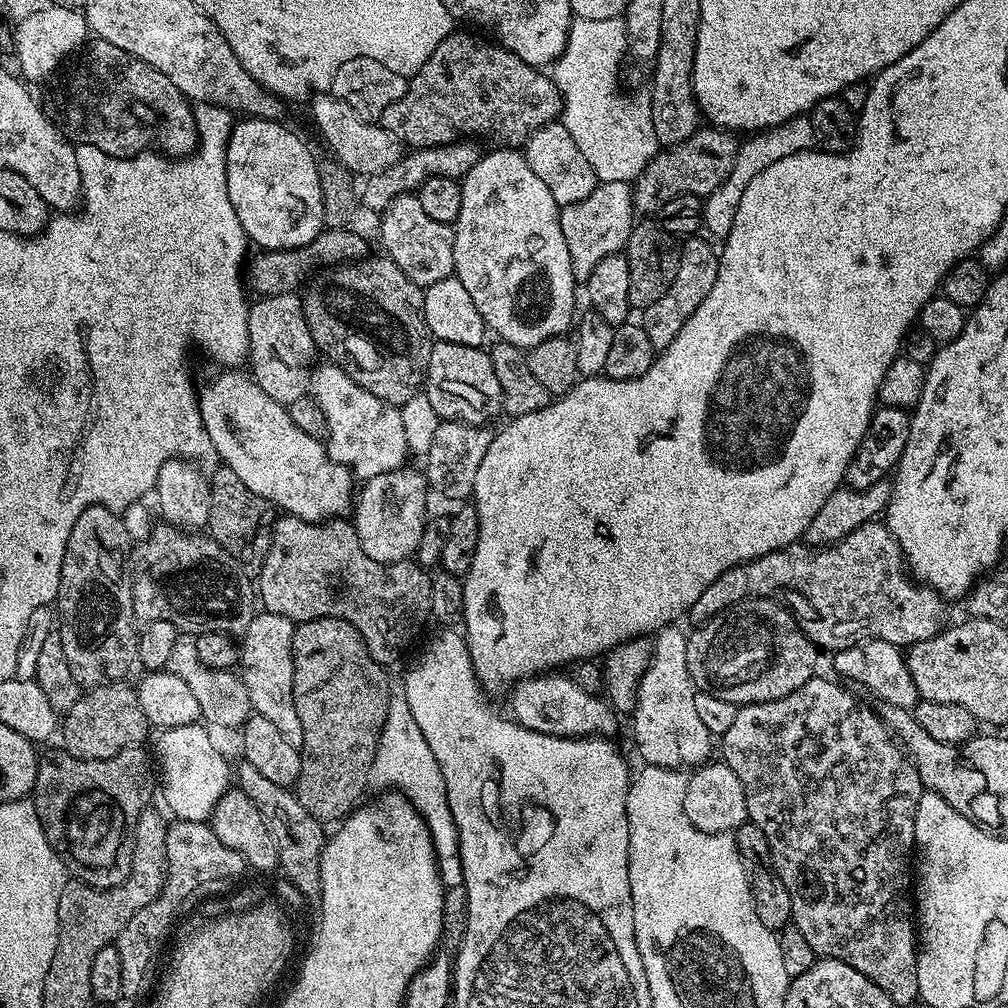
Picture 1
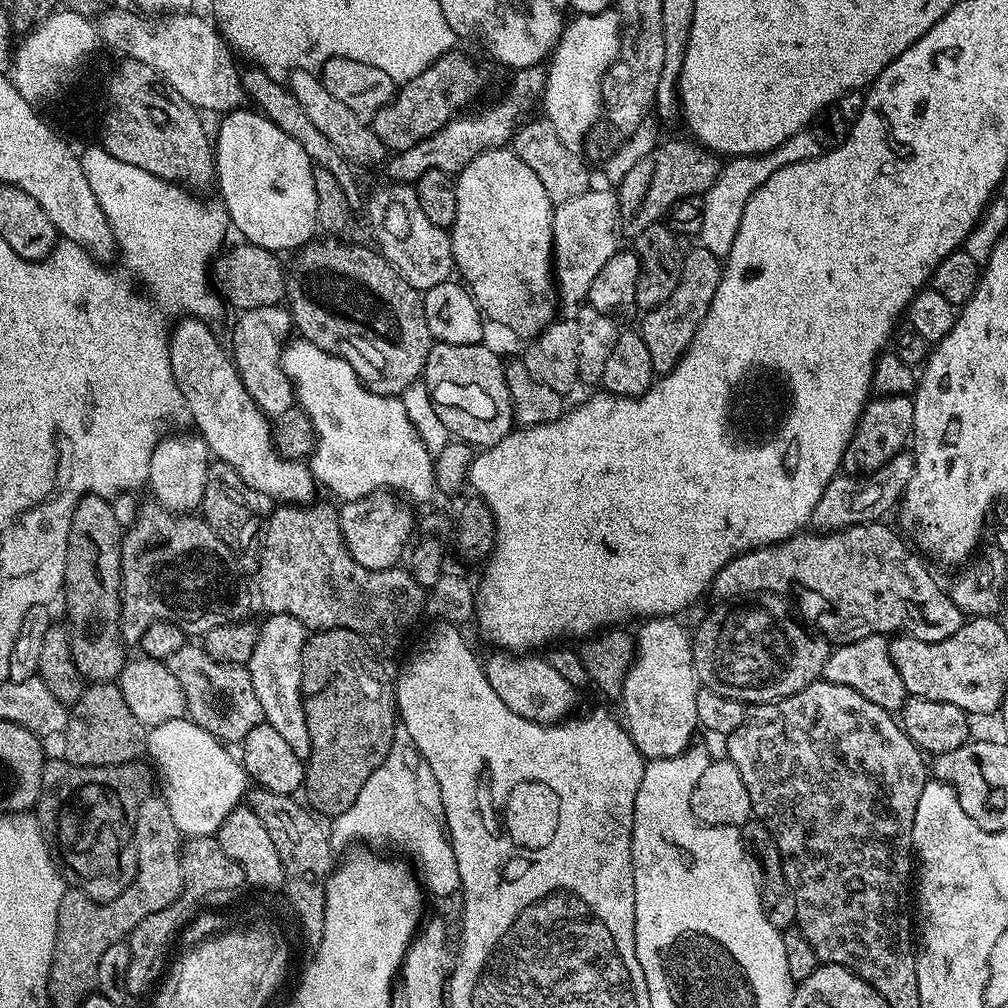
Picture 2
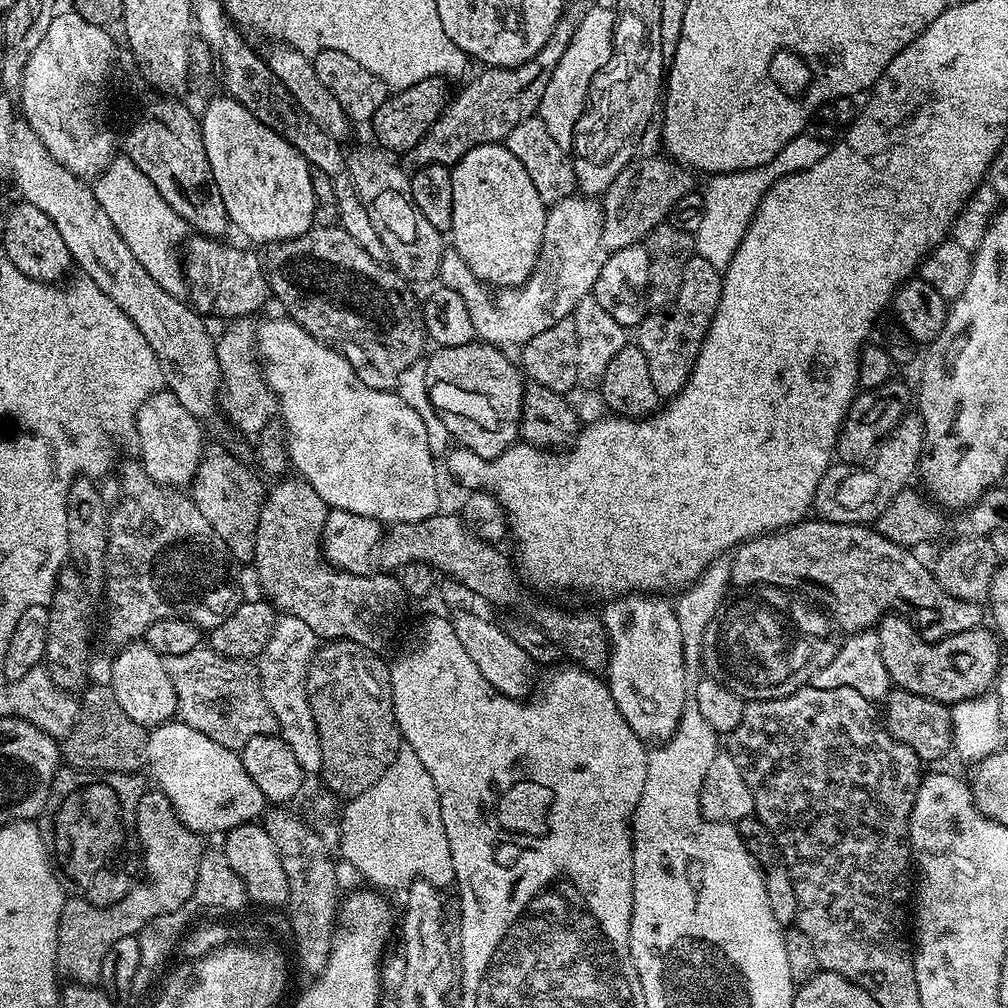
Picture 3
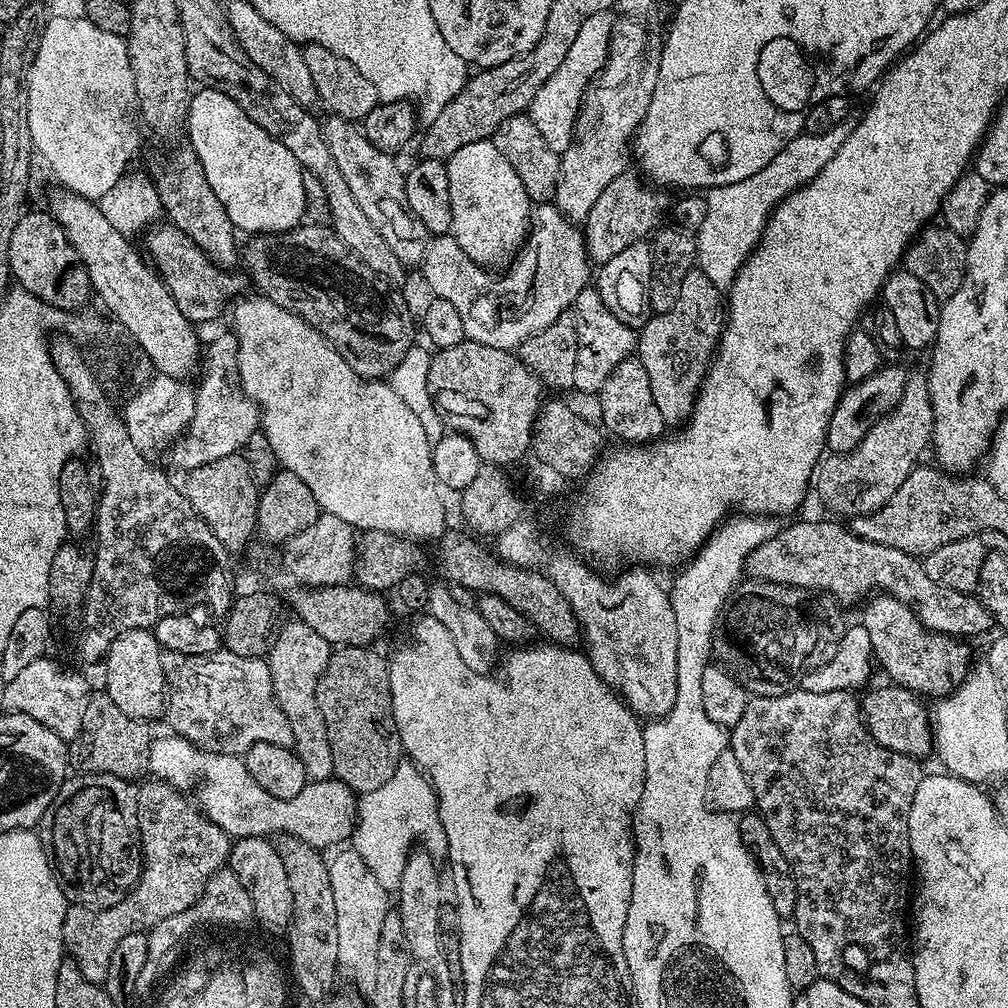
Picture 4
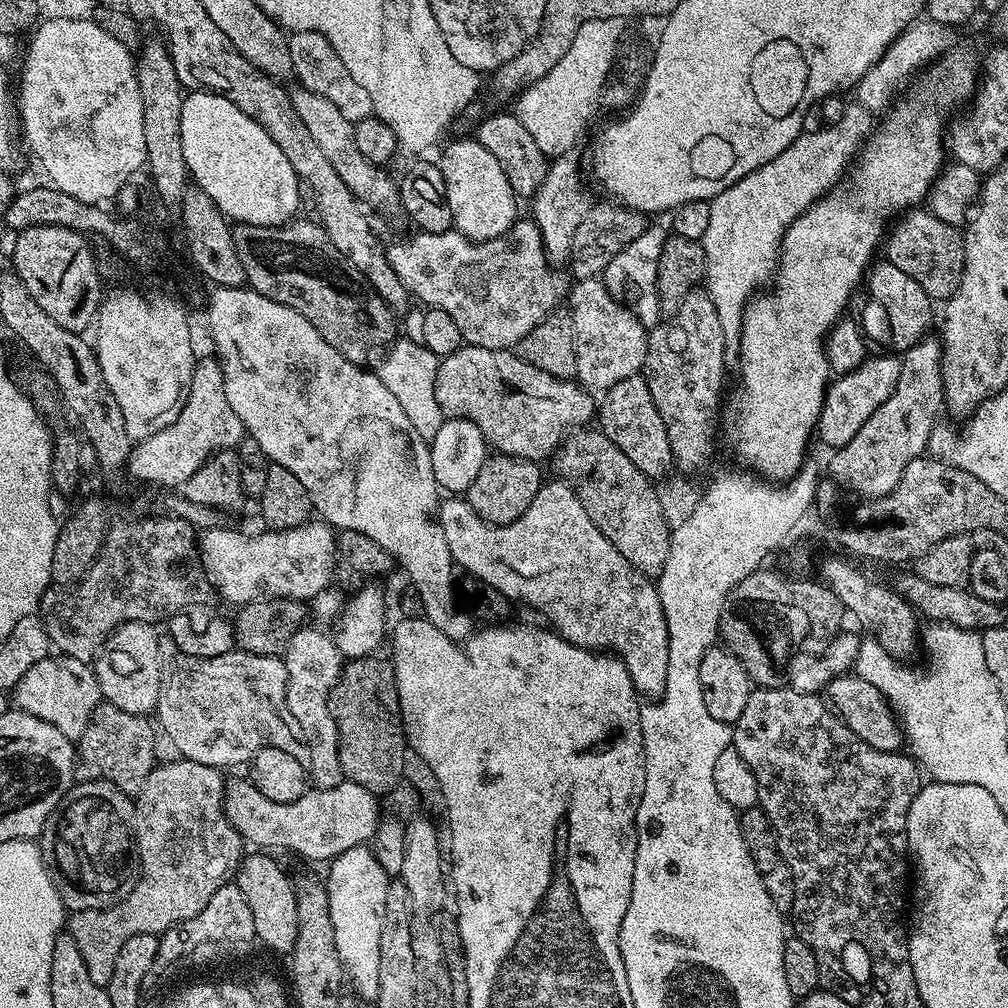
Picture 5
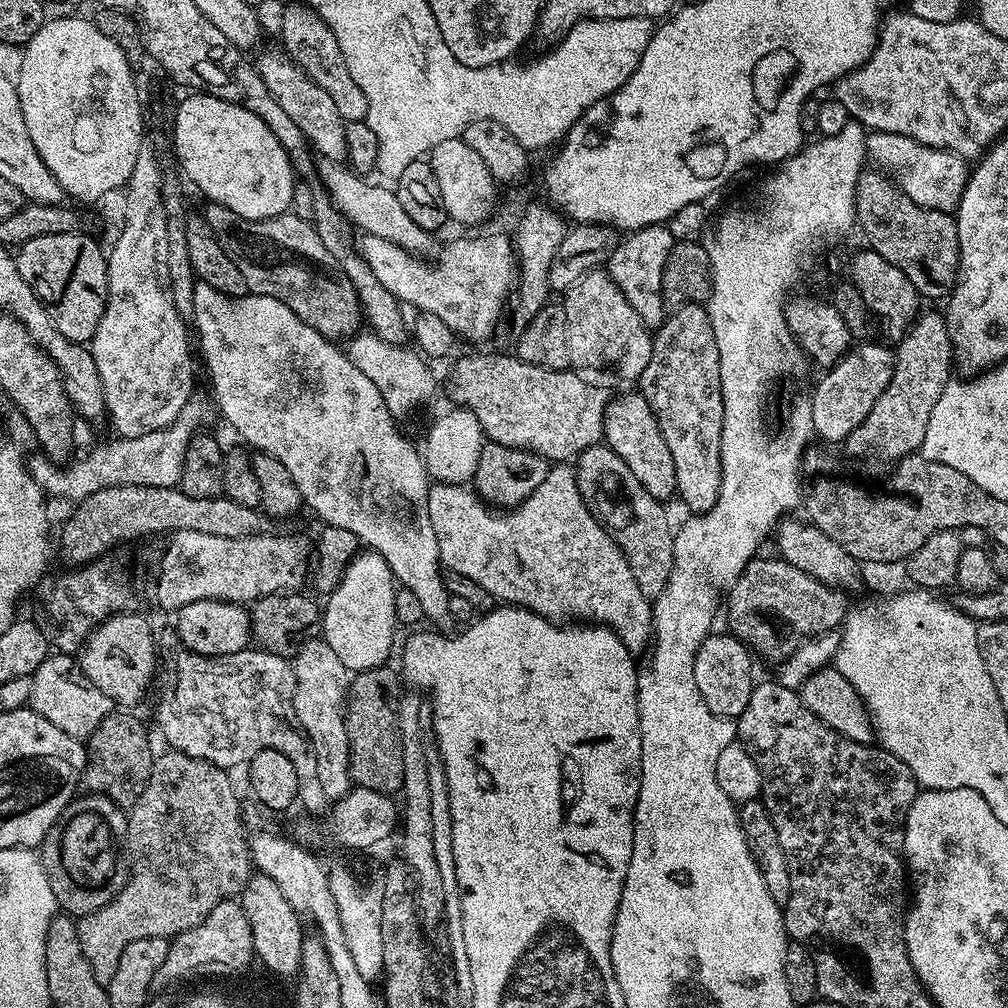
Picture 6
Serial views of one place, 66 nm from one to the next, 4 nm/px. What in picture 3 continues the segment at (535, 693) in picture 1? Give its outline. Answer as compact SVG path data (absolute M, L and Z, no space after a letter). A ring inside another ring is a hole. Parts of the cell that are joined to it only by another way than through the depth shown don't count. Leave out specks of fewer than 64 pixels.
M479 611L457 612L451 617L454 626L454 634L458 634L460 651L470 654L470 662L478 666L478 671L482 673L482 678L490 682L493 693L509 700L518 700L529 695L528 675L534 669L534 662L526 654L526 650L521 650L514 646L510 638L506 638L503 627L499 623L487 620L484 616L479 616Z

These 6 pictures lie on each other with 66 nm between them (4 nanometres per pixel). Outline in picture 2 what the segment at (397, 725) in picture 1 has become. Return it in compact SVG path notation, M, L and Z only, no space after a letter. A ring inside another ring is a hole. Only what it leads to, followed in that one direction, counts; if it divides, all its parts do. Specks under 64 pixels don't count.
M407 738L393 741L382 766L366 778L366 786L362 786L358 798L354 798L354 806L331 817L328 841L333 850L340 850L355 840L376 850L388 847L409 852L416 859L415 871L423 887L431 895L433 892L436 896L452 896L461 891L458 862L454 858L452 841L448 839L438 778L434 778L434 770L430 770L426 758L422 758Z

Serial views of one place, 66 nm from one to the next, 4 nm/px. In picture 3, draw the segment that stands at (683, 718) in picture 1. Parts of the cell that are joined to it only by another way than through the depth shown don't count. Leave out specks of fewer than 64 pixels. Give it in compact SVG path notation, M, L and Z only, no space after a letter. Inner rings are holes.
M629 594L627 596L618 596L607 601L608 604L604 608L604 616L602 615L602 623L604 625L604 633L608 636L608 647L610 655L608 657L608 666L606 669L606 683L610 694L614 698L614 702L618 706L618 710L622 710L622 718L626 718L626 722L630 722L630 730L634 730L634 734L638 734L638 738L645 742L663 742L669 740L676 733L676 723L682 718L684 709L690 704L690 680L688 684L688 676L690 670L684 664L684 643L682 642L682 629L678 626L678 618L676 617L676 609L671 603L667 604L667 599L661 598L656 594Z

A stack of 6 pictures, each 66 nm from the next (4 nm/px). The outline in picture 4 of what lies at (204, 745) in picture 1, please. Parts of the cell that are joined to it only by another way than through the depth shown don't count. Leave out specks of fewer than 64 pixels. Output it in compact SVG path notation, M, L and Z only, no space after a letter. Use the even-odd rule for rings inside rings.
M173 732L167 735L152 741L149 773L183 792L198 783L196 802L201 812L231 839L283 834L325 850L342 841L345 843L355 831L358 800L355 792L340 780L311 780L294 798L276 798L251 777L243 757L202 751Z

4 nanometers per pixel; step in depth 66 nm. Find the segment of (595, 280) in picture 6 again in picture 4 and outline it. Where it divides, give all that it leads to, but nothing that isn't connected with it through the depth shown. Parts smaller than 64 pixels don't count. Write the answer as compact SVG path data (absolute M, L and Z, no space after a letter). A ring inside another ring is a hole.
M595 286L581 290L571 306L570 314L578 330L578 366L574 366L574 389L577 393L599 393L602 382L610 378L614 366L633 355L638 344L637 333L626 326L626 322L618 322L618 318L606 310L606 302L602 302L602 294L598 294Z

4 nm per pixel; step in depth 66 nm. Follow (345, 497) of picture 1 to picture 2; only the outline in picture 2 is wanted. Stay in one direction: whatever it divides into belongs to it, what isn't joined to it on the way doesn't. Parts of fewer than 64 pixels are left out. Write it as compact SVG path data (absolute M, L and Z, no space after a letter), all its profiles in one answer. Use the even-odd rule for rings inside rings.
M184 318L176 329L171 329L168 338L170 354L170 370L174 374L174 382L184 399L187 415L192 415L196 423L195 431L206 442L209 453L216 460L226 462L226 466L234 466L238 470L238 478L246 482L246 486L254 486L262 494L266 494L273 502L285 504L307 504L318 491L311 467L303 459L282 456L276 448L274 428L269 417L250 398L246 386L236 370L235 363L227 351L220 349L220 340L212 333L213 328L207 321L195 318Z

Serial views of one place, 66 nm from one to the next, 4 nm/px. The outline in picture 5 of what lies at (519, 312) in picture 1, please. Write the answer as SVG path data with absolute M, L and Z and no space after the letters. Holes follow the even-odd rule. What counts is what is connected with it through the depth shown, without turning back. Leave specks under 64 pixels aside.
M475 138L456 140L453 144L445 146L444 153L438 157L438 163L442 170L442 178L446 178L446 202L450 202L453 229L473 241L498 238L511 230L512 224L518 219L518 197L506 178L506 170L502 170L498 158L494 158L494 154L486 150L486 146L479 144Z

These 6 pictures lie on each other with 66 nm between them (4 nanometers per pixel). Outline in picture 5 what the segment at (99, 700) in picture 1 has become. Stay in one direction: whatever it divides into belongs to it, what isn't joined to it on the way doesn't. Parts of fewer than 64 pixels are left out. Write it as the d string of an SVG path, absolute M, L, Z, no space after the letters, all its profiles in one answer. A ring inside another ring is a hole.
M101 702L94 710L86 730L76 749L76 780L105 780L118 786L123 792L139 792L142 782L156 767L156 732L153 721L148 716L126 714L118 706Z

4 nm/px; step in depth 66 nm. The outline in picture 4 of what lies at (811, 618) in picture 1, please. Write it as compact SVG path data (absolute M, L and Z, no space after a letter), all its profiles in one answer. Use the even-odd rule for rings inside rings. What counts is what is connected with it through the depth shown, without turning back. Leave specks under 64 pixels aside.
M800 520L789 528L783 527L748 555L745 573L753 581L785 584L812 594L829 592L833 596L829 597L841 605L859 605L873 594L893 596L898 602L906 602L928 631L942 636L968 638L964 636L984 636L993 631L992 615L982 606L979 596L938 586L917 557L879 544L875 538L863 540L858 533L832 520Z

